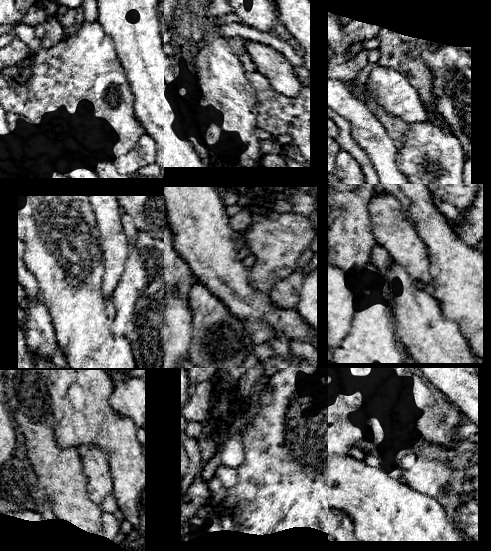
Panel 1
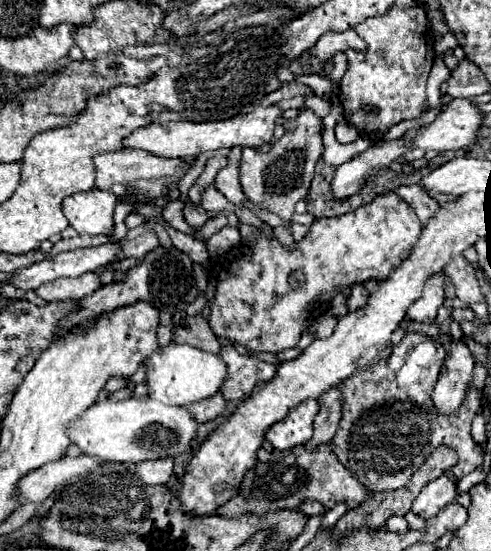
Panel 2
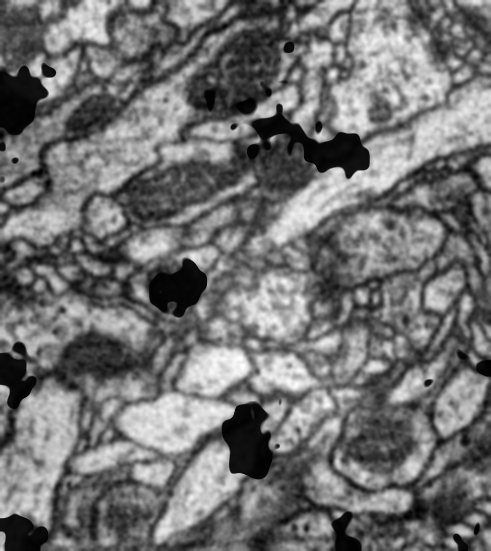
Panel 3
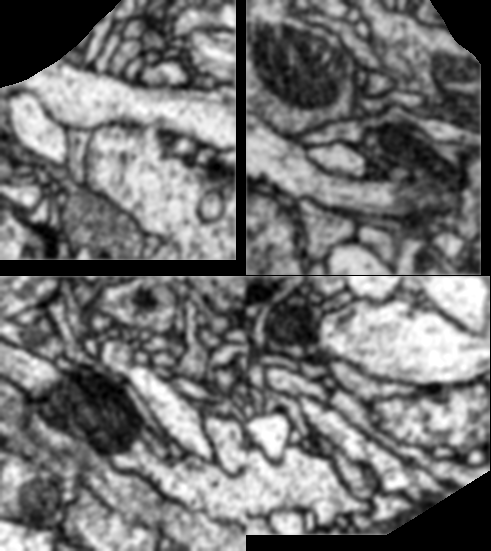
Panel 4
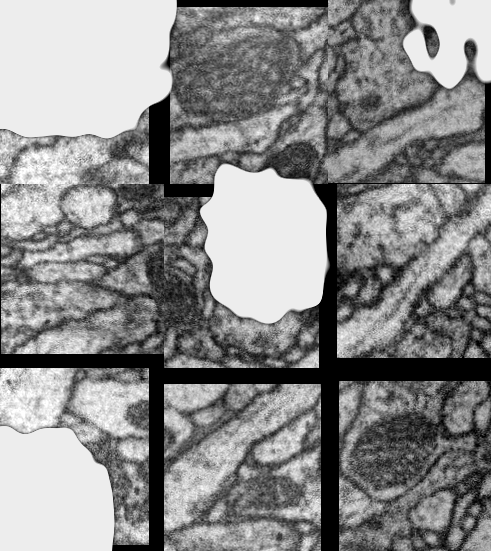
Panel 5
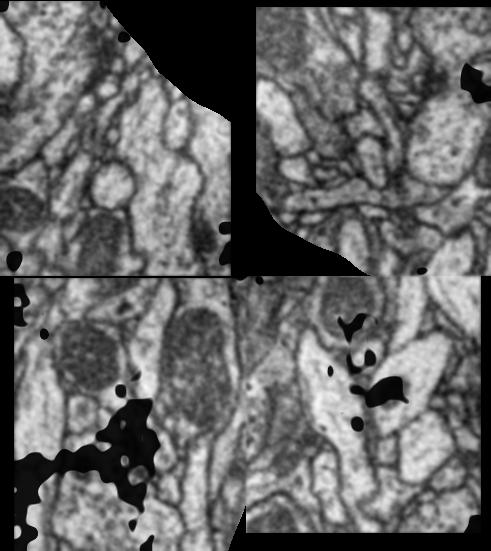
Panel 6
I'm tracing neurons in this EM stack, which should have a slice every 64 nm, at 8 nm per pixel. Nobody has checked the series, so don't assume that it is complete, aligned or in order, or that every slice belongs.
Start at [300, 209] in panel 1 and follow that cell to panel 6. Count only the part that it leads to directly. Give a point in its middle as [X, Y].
[403, 36]

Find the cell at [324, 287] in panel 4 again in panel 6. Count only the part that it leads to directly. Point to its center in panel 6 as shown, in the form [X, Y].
[453, 473]

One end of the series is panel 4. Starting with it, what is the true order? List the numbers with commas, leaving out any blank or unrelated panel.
4, 2, 5, 6, 3, 1

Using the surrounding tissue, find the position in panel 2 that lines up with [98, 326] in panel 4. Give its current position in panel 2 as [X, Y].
[288, 125]

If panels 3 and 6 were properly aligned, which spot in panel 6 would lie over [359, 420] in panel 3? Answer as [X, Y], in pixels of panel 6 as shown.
[309, 24]

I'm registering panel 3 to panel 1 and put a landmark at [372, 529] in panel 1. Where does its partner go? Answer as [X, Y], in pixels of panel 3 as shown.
[9, 468]

